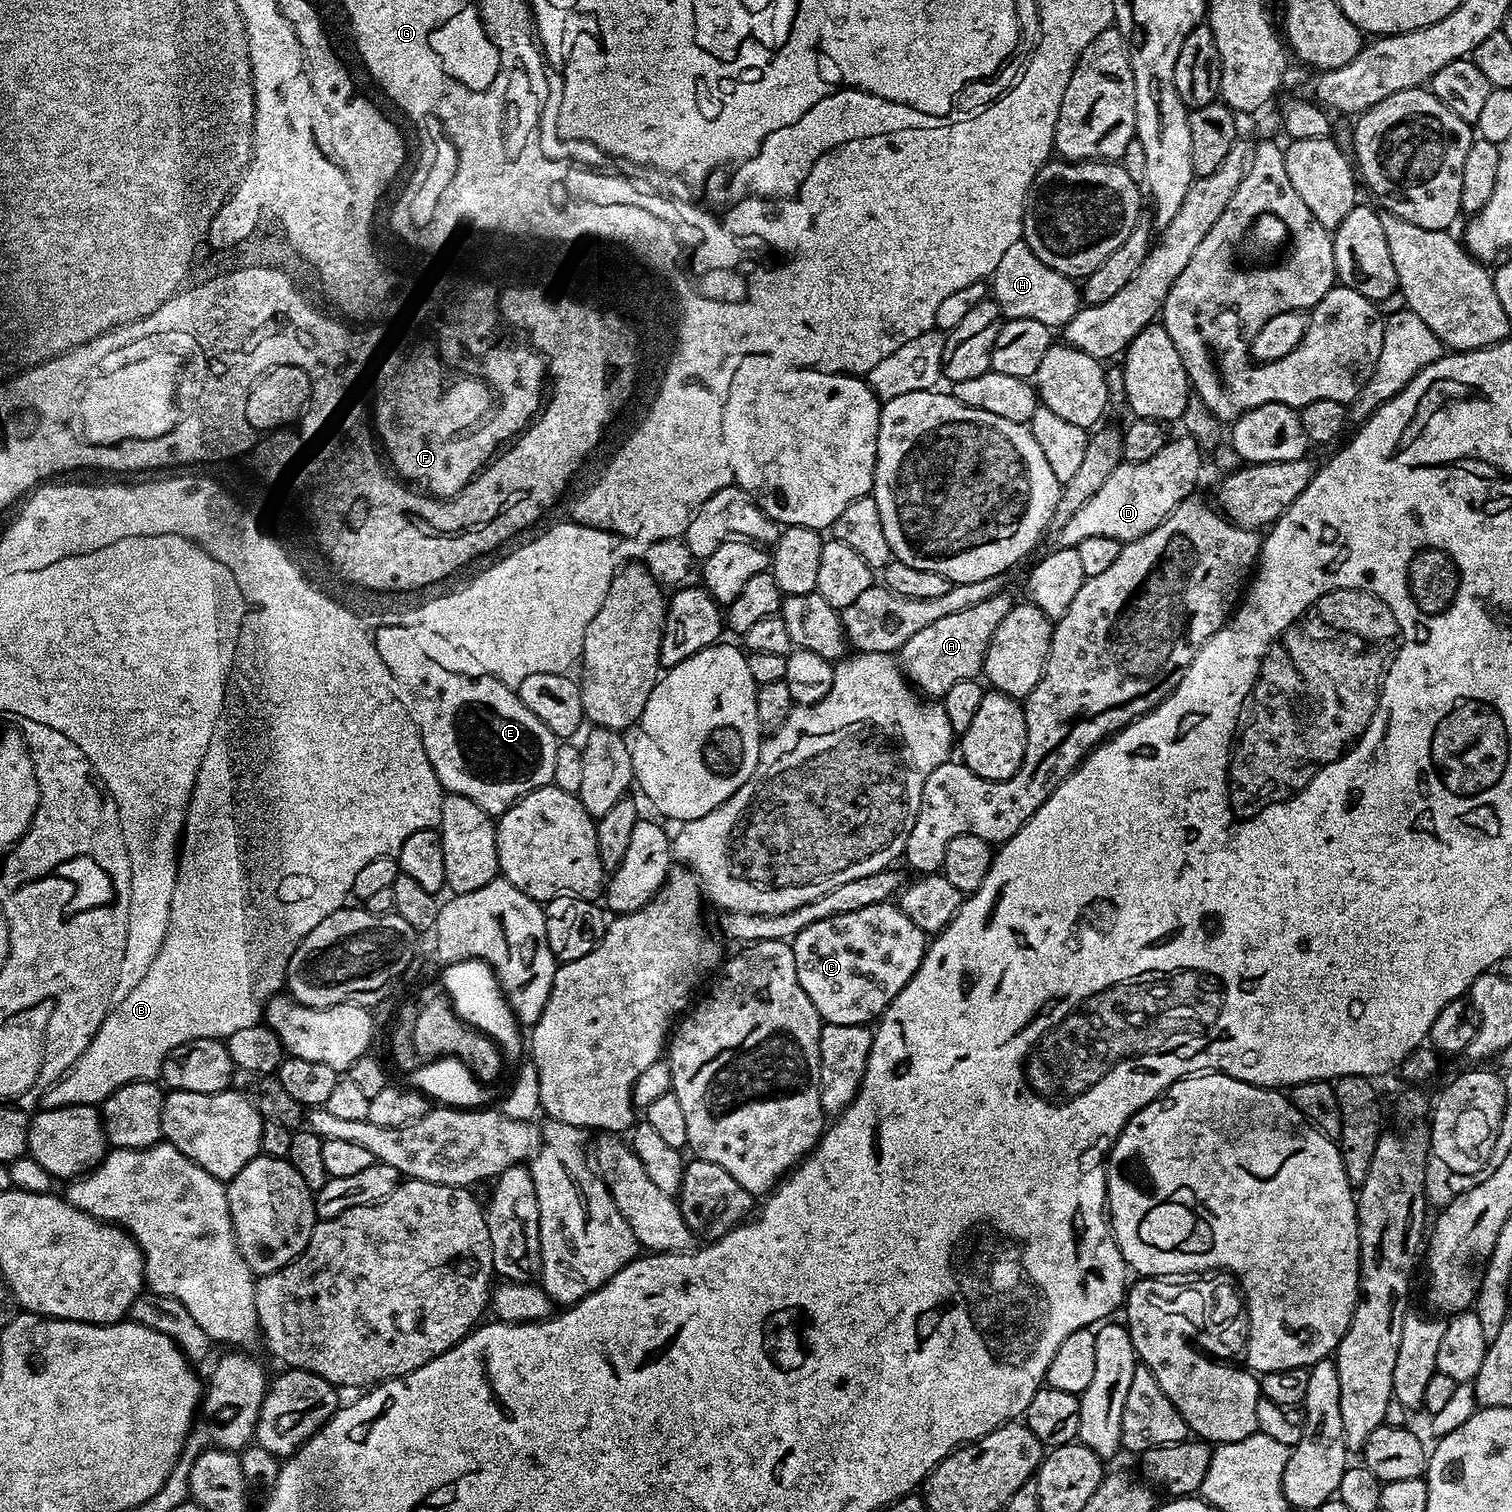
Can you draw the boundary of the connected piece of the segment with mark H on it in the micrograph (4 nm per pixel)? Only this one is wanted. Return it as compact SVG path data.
M1021 239L1014 242L1014 246L1006 250L1002 262L998 262L990 277L990 292L1007 319L1034 318L1034 322L1060 330L1082 307L1082 292L1076 284L1073 277L1063 276L1058 270L1046 266L1046 262L1042 262L1042 258L1038 258L1038 254L1034 254L1034 250Z

